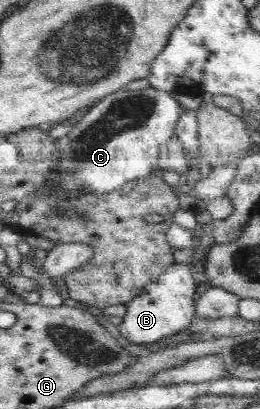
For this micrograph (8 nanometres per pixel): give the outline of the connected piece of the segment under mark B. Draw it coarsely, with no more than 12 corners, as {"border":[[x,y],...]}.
{"border":[[173,263],[126,304],[117,326],[135,344],[195,318],[191,264]]}

